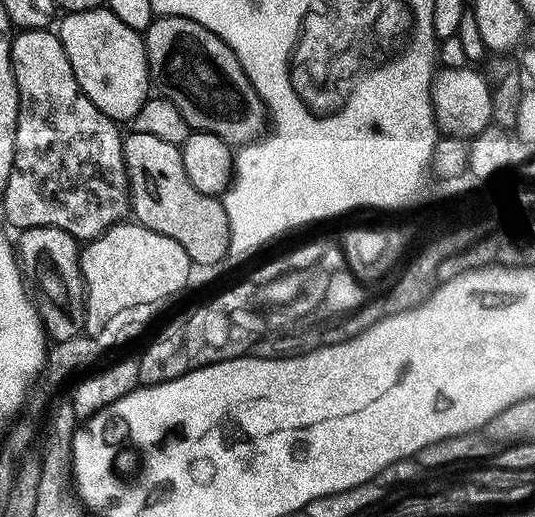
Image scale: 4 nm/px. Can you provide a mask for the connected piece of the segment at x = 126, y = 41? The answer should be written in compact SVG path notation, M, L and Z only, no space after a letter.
M101 6L85 12L70 12L59 21L58 35L66 54L69 56L70 66L73 67L80 90L84 92L90 103L117 122L131 122L142 110L144 101L149 99L150 77L148 75L148 52L144 48L144 38L141 33L134 31L122 18Z

